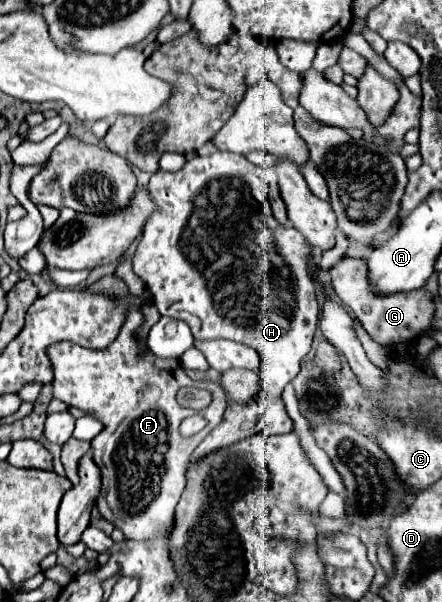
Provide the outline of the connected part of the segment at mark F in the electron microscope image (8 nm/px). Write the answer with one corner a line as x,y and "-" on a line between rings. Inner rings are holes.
101,276
97,282
89,284
87,290
125,300
125,322
115,342
105,350
85,350
69,341
57,342
47,348
53,366
53,398
83,410
87,416
103,424
103,430
91,440
93,460
99,466
101,476
107,480
107,488
105,480
101,480
97,510
111,524
117,518
119,522
115,526
127,540
147,542
171,524
175,506
183,492
189,458
199,442
221,422
227,408
227,396
217,382
195,382
185,374
179,360
159,358
151,352
147,342
139,336
145,316
141,314
141,308
131,302
129,288
119,276
-
181,386
209,390
213,398
211,404
203,410
181,408
175,400
-
193,414
207,418
207,426
195,436
179,436
177,428
181,420

